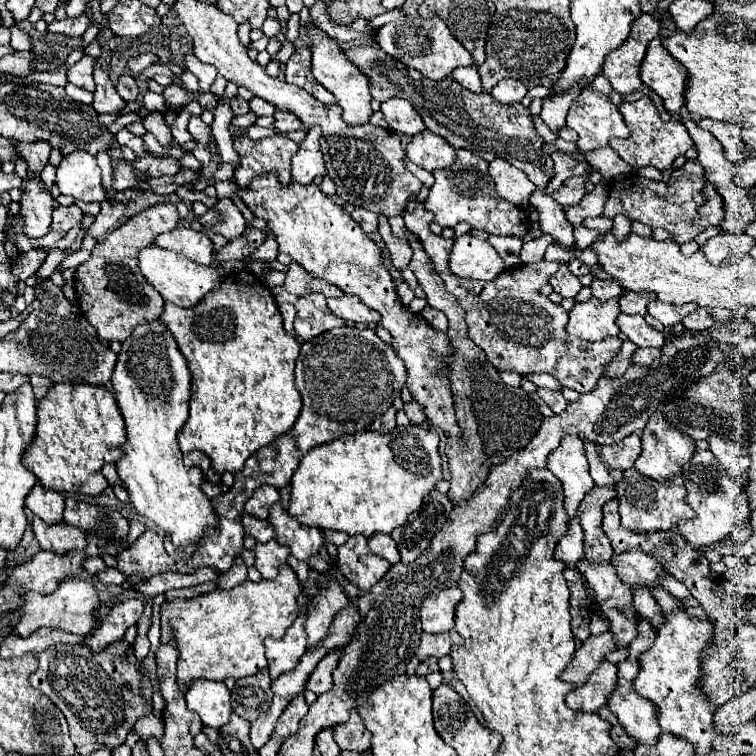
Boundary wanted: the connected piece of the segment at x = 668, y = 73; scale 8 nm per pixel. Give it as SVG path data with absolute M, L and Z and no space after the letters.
M654 38L648 46L648 52L646 52L646 58L642 62L642 68L640 68L640 78L642 82L654 90L660 98L662 98L662 104L666 108L666 112L670 114L678 114L680 108L684 106L684 86L686 86L686 70L682 68L680 62L674 62L674 58L666 52L666 48L662 48L660 44L662 38Z

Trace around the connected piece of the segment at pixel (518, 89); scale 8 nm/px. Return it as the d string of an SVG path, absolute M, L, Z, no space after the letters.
M502 80L502 82L498 82L494 88L492 88L492 96L500 102L500 104L516 104L516 102L520 102L524 96L526 96L526 92L528 92L528 88L522 84L522 82L518 82L518 80Z

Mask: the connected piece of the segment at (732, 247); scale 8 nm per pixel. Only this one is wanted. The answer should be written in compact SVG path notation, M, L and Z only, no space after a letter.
M718 234L710 238L704 246L700 246L700 252L704 252L706 260L714 266L718 266L722 260L728 258L728 254L738 254L738 252L750 252L754 246L754 238L748 234Z

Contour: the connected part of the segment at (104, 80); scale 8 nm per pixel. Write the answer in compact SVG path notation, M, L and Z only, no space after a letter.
M100 64L94 66L94 82L96 82L96 90L94 90L92 106L96 108L96 112L98 114L120 114L124 110L126 102L120 98L112 80L100 68Z

